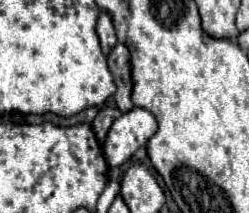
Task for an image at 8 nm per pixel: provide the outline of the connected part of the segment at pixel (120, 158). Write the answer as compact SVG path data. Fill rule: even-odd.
M134 107L132 111L118 117L112 123L104 143L106 163L110 167L120 167L126 163L142 145L148 143L156 129L156 117L142 107Z

